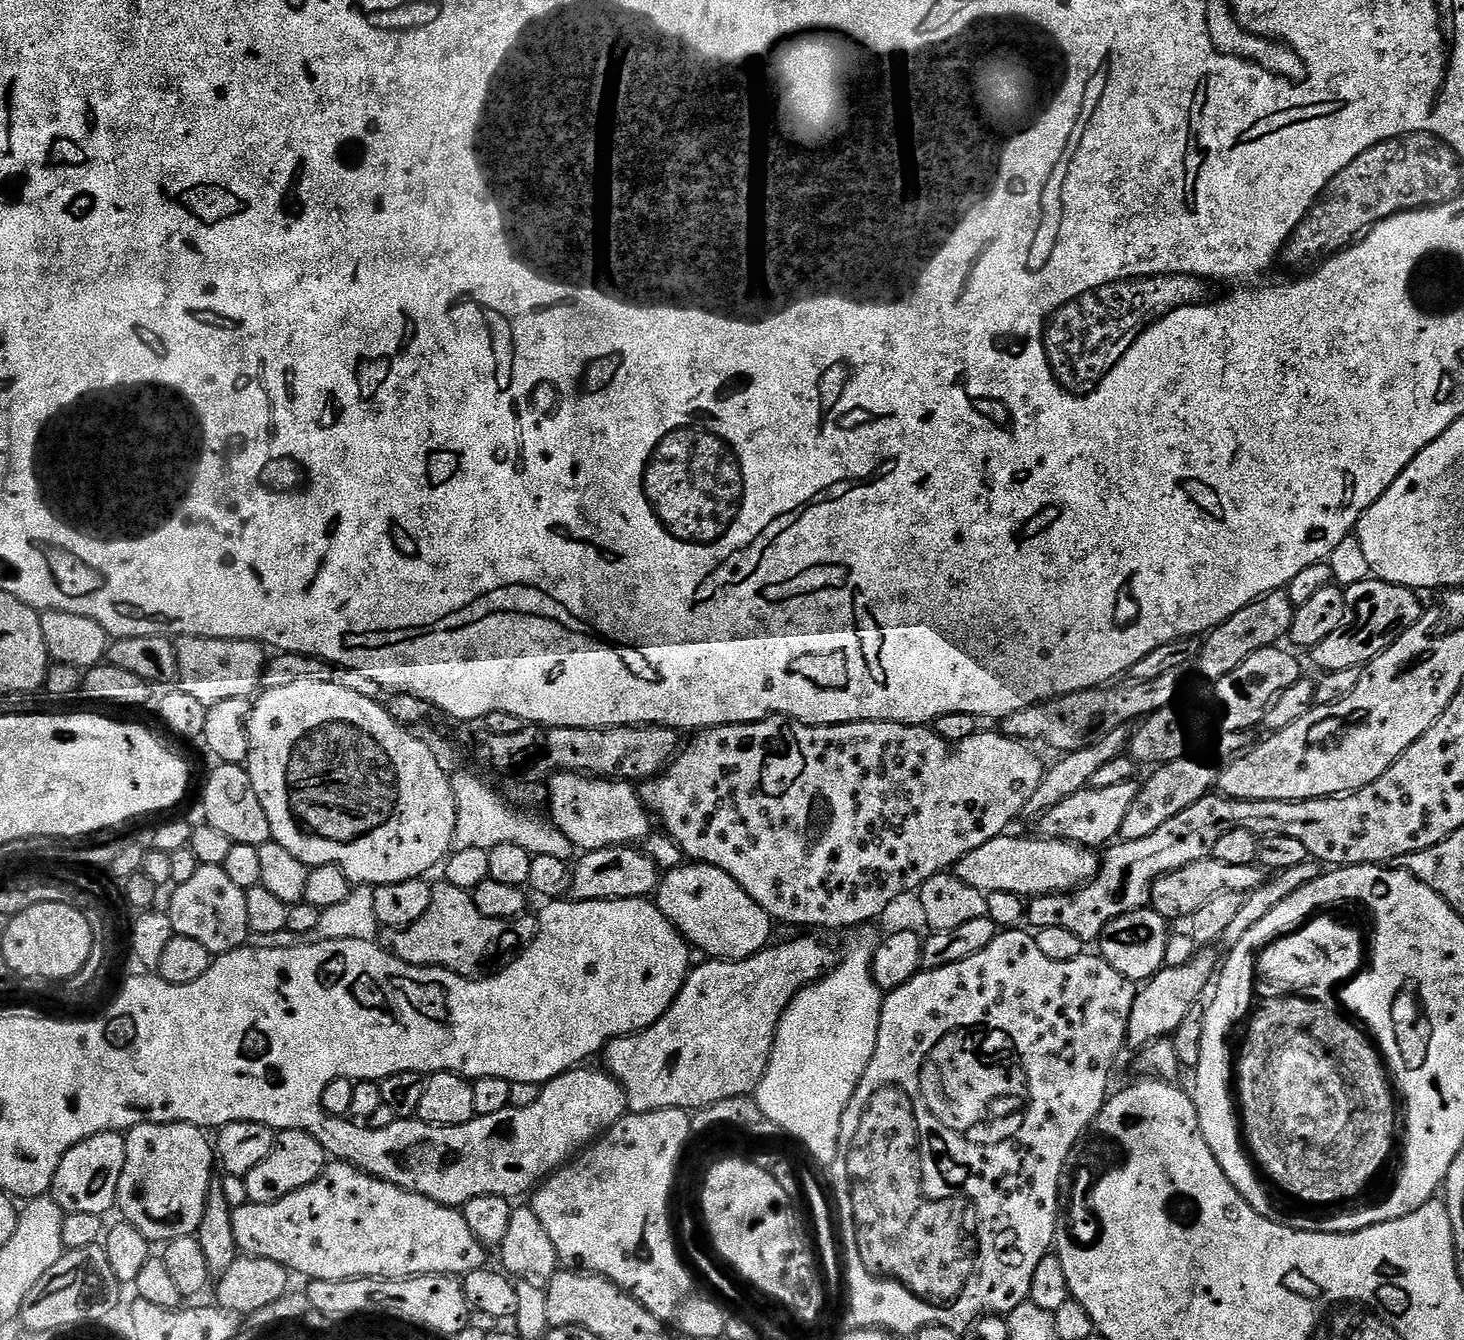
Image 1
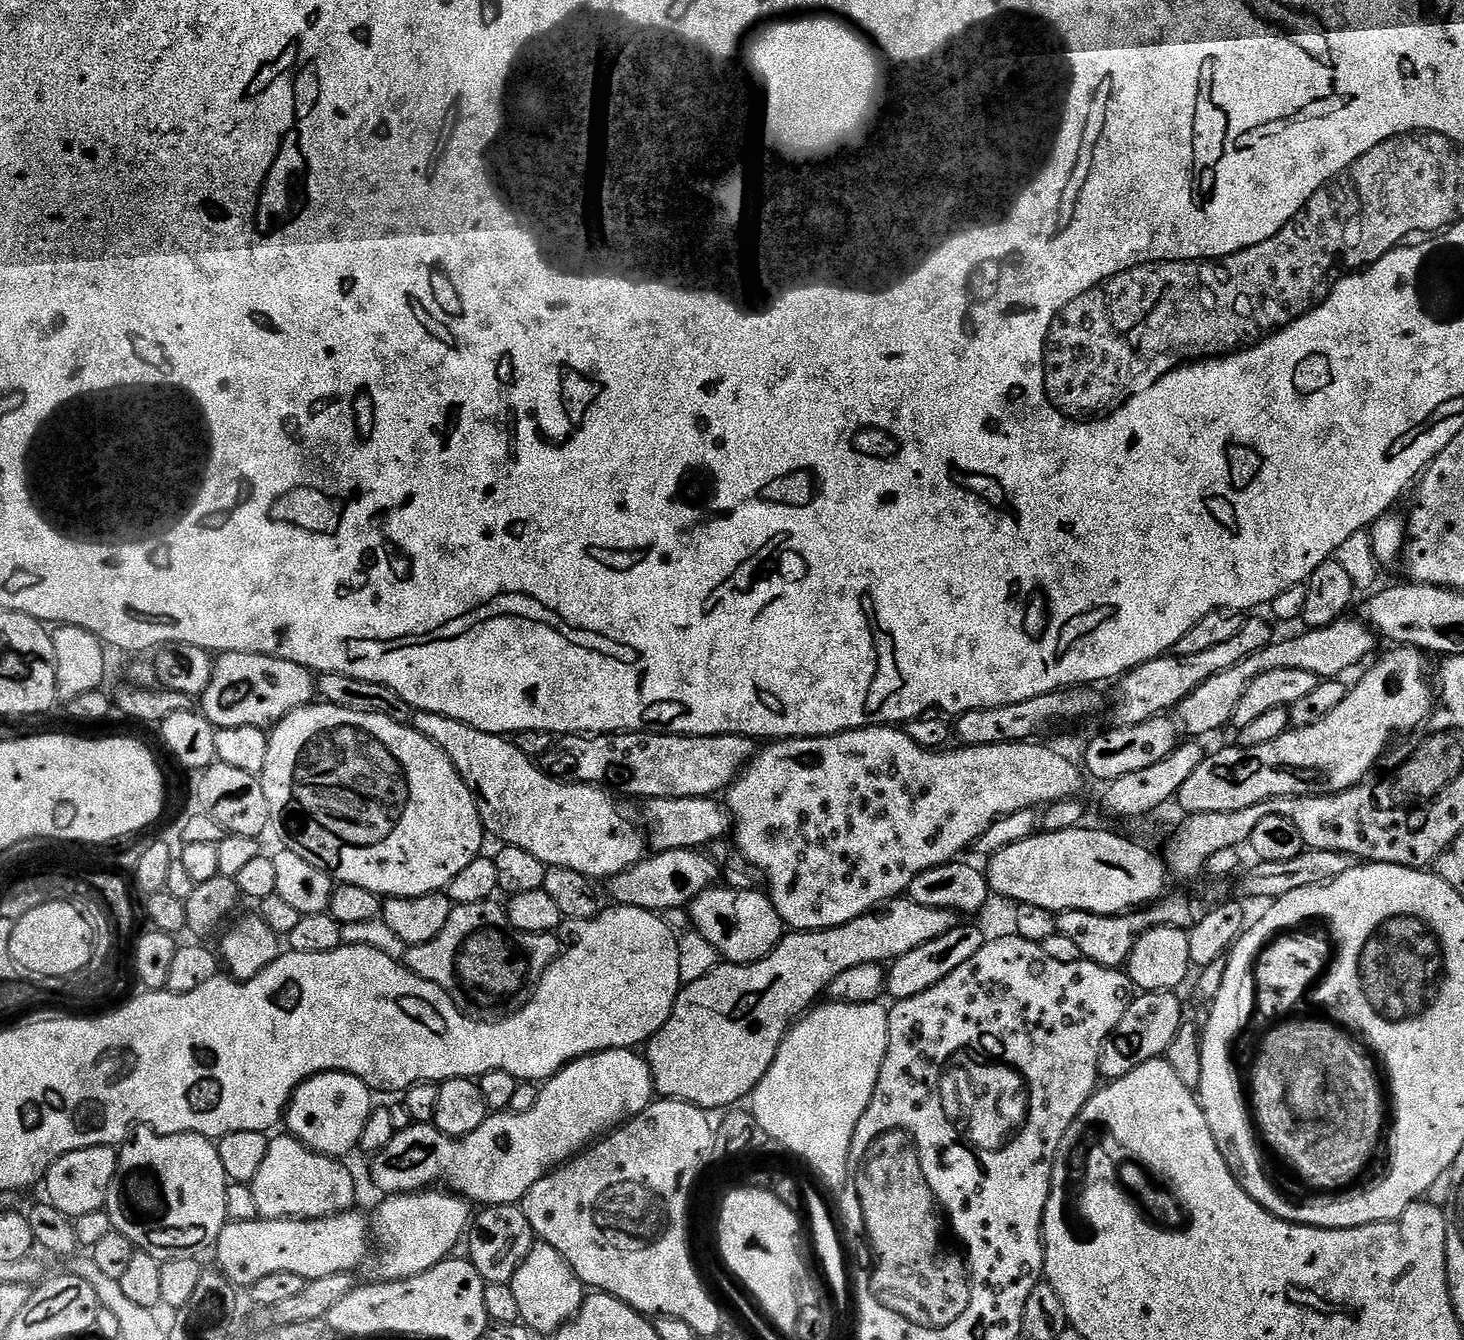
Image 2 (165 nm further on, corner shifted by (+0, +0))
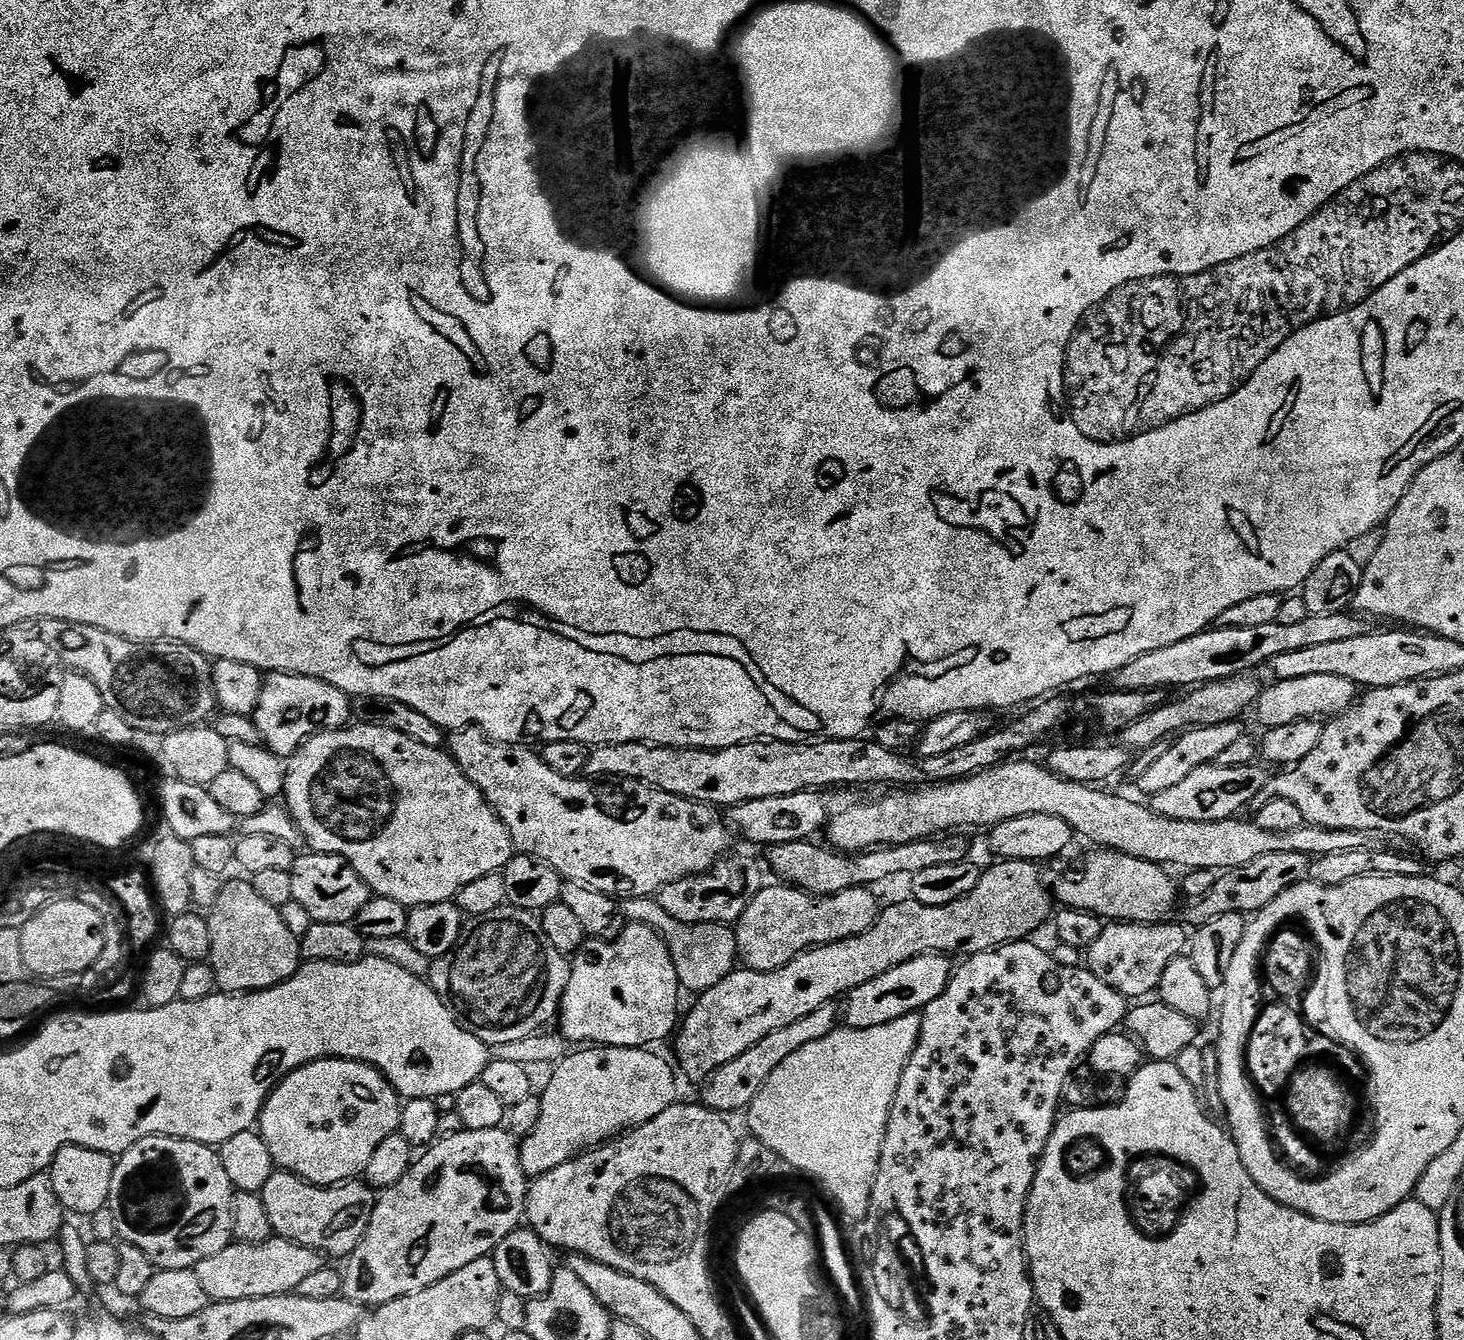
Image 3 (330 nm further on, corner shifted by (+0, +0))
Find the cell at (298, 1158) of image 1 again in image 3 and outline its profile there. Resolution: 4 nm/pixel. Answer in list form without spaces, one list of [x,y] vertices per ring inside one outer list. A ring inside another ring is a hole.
[[[283,1170],[273,1172],[270,1182],[266,1182],[259,1193],[266,1206],[266,1214],[270,1214],[273,1233],[279,1239],[293,1240],[301,1248],[313,1248],[325,1257],[341,1258],[348,1258],[362,1242],[378,1197],[364,1182],[334,1184],[331,1188],[323,1188]]]

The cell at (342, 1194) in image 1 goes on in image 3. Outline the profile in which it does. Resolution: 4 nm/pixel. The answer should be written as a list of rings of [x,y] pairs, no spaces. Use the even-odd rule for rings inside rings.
[[[273,1238],[261,1244],[228,1244],[218,1250],[218,1254],[202,1258],[202,1262],[198,1262],[194,1270],[198,1274],[198,1282],[202,1282],[202,1290],[206,1290],[209,1301],[215,1302],[287,1296],[295,1293],[296,1287],[320,1267],[321,1257],[313,1248],[301,1248],[293,1240]]]

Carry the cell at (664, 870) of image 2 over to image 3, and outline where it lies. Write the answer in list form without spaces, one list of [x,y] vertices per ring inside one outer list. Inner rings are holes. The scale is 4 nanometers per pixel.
[[[725,855],[716,861],[707,872],[696,876],[683,876],[681,880],[662,886],[654,899],[670,918],[683,924],[726,924],[735,925],[742,918],[746,906],[766,886],[766,880],[752,856]]]

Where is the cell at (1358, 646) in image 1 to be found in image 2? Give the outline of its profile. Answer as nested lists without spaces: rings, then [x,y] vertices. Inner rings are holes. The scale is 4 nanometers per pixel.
[[[1341,618],[1335,620],[1330,626],[1325,628],[1314,628],[1304,630],[1301,636],[1296,636],[1293,640],[1280,640],[1266,645],[1262,650],[1250,654],[1238,666],[1230,666],[1230,670],[1222,670],[1222,674],[1214,674],[1194,694],[1190,694],[1174,710],[1175,719],[1179,727],[1189,737],[1204,738],[1211,732],[1216,732],[1219,728],[1231,725],[1236,718],[1238,702],[1242,702],[1242,694],[1262,674],[1272,670],[1306,670],[1310,674],[1321,678],[1340,678],[1351,670],[1355,664],[1360,664],[1372,652],[1372,647],[1378,643],[1378,637],[1363,619],[1348,620]]]

